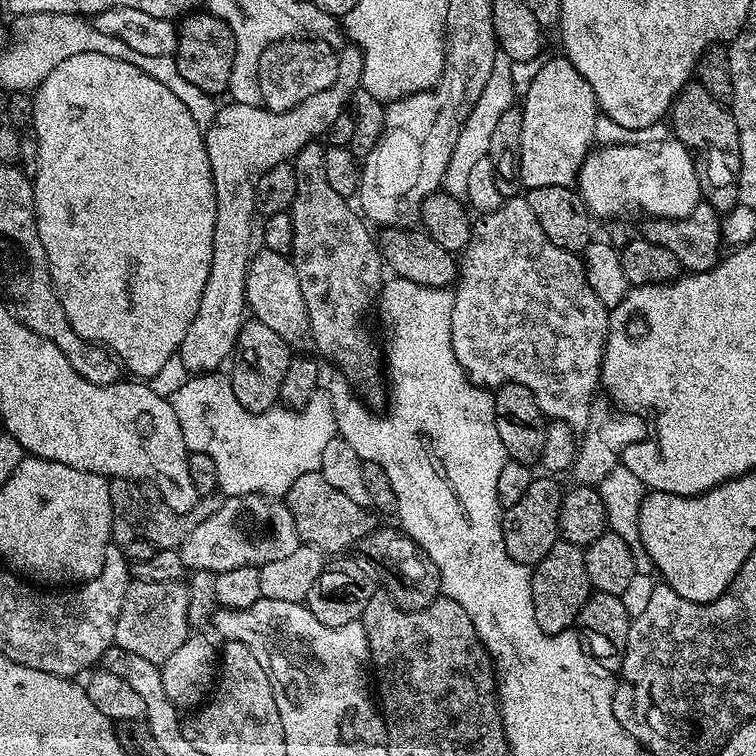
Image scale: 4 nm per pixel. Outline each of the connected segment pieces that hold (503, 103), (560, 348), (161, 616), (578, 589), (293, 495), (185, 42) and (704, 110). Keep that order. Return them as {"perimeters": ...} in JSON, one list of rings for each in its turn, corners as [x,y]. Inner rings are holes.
{"perimeters":[[[[497,51],[490,82],[486,82],[486,90],[482,90],[482,98],[478,98],[478,102],[472,107],[472,113],[466,118],[466,122],[458,134],[454,154],[450,154],[450,166],[446,166],[442,188],[452,196],[467,197],[466,181],[470,178],[470,166],[474,166],[474,162],[478,162],[478,158],[487,156],[490,150],[490,138],[494,134],[498,118],[502,118],[502,114],[506,114],[506,110],[513,107],[515,100],[512,99],[515,98],[516,92],[518,96],[518,85],[512,77],[512,65],[513,62],[508,60],[504,52]]],[[[508,198],[498,210],[485,212],[472,225],[472,237],[458,256],[458,281],[454,286],[452,297],[452,345],[454,354],[473,384],[495,390],[503,384],[521,384],[534,394],[538,406],[544,411],[548,420],[565,420],[574,430],[582,430],[590,418],[592,401],[597,399],[600,388],[600,363],[604,357],[604,343],[608,337],[608,314],[602,302],[598,302],[598,294],[590,290],[588,275],[584,273],[584,261],[575,252],[562,250],[562,246],[554,246],[550,238],[546,238],[546,230],[538,226],[538,218],[534,218],[534,210],[530,210],[527,199]]],[[[133,579],[126,590],[126,598],[122,598],[122,614],[118,614],[118,626],[114,630],[115,647],[130,650],[130,654],[139,654],[146,662],[162,666],[189,635],[187,583]]],[[[557,539],[556,544],[550,546],[550,554],[546,554],[546,558],[539,560],[531,569],[531,573],[532,601],[538,626],[547,636],[571,629],[582,606],[594,591],[590,578],[586,574],[584,549],[579,548],[577,544]]],[[[320,472],[302,474],[302,478],[298,478],[298,482],[294,482],[294,486],[290,486],[286,503],[290,514],[294,514],[294,524],[298,526],[301,541],[313,544],[325,554],[331,554],[331,552],[347,553],[344,551],[351,544],[352,547],[359,545],[360,540],[378,526],[378,520],[375,520],[377,517],[375,515],[368,516],[369,509],[365,505],[354,502],[351,498],[346,498],[346,494],[342,494],[342,490],[334,490],[334,486],[330,486],[330,482],[326,482],[326,478]]],[[[195,10],[189,12],[179,21],[178,46],[174,63],[182,78],[187,78],[193,86],[198,86],[206,94],[213,98],[227,93],[230,82],[230,70],[234,70],[234,54],[236,43],[230,26],[222,18],[218,18],[213,12],[207,10]]],[[[698,82],[689,83],[683,92],[676,95],[672,103],[670,113],[671,131],[675,139],[680,140],[693,153],[708,152],[702,160],[702,196],[707,203],[716,209],[717,213],[729,213],[732,208],[740,204],[740,139],[738,138],[738,126],[734,122],[731,111],[721,101],[716,100]]]]}

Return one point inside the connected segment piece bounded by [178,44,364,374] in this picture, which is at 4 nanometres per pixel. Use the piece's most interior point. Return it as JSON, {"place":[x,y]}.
{"place":[244,140]}

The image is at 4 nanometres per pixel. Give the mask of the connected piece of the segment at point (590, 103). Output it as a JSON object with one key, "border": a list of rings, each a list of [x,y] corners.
{"border":[[[565,56],[544,63],[529,77],[525,90],[524,104],[520,106],[523,114],[519,142],[521,185],[525,189],[571,187],[579,179],[581,164],[595,143],[600,111],[594,90]]]}

